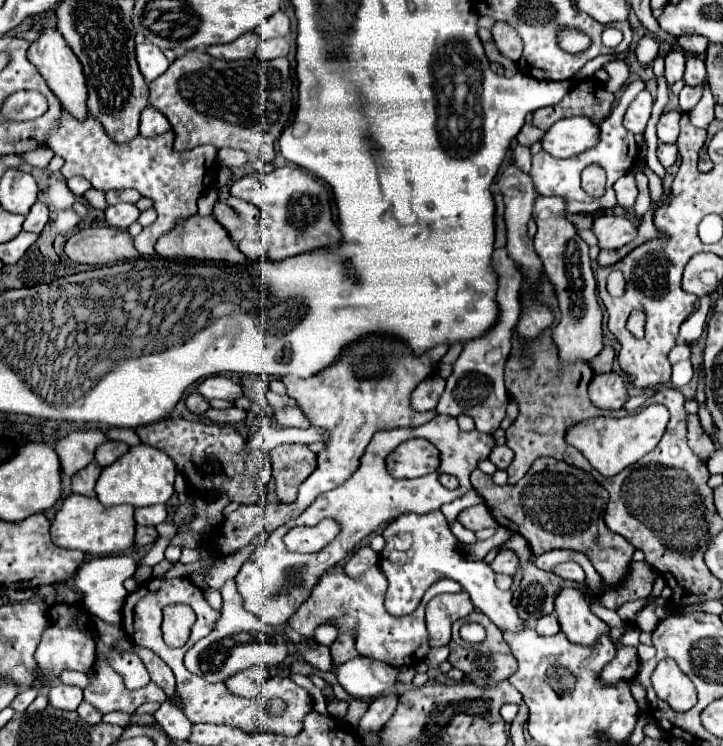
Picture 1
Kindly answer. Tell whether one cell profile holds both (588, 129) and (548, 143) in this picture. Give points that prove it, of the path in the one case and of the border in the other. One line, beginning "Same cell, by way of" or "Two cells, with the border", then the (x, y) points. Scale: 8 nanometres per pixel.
Same cell, by way of (568, 143), (549, 146)

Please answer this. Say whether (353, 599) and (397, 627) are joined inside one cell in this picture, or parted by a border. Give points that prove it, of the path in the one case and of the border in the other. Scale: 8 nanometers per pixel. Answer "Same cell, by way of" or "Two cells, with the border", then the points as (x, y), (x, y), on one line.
Same cell, by way of (377, 613)

